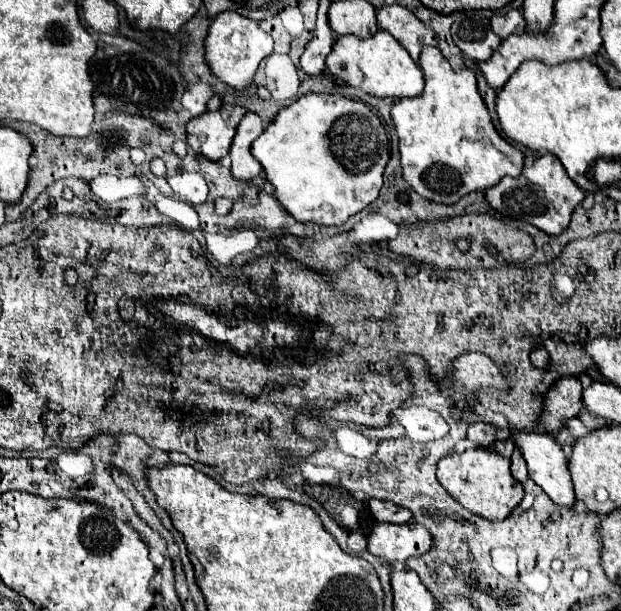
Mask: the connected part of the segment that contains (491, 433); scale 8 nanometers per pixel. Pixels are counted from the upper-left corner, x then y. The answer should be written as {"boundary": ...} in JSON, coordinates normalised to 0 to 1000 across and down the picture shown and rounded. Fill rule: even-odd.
{"boundary":[[[757,694],[754,697],[754,717],[773,733],[789,730],[799,723],[799,700],[789,694]]]}

